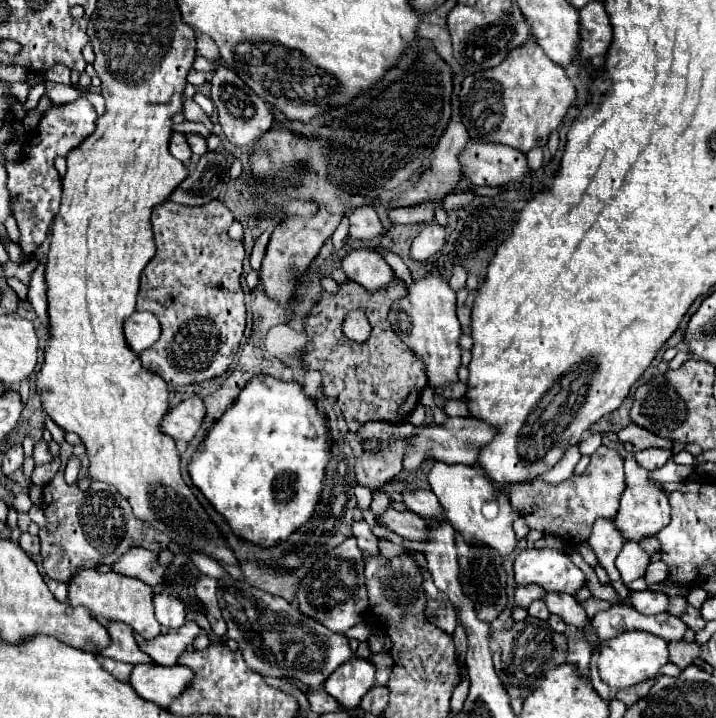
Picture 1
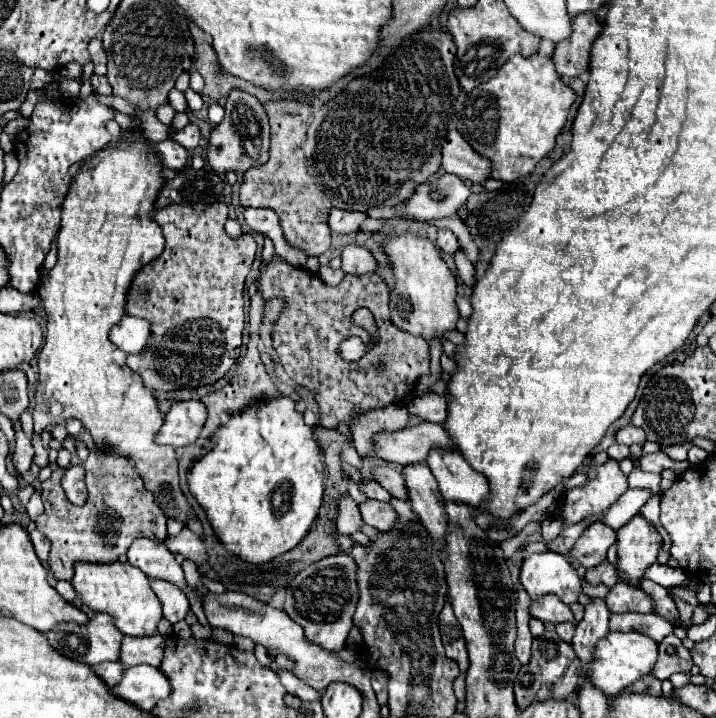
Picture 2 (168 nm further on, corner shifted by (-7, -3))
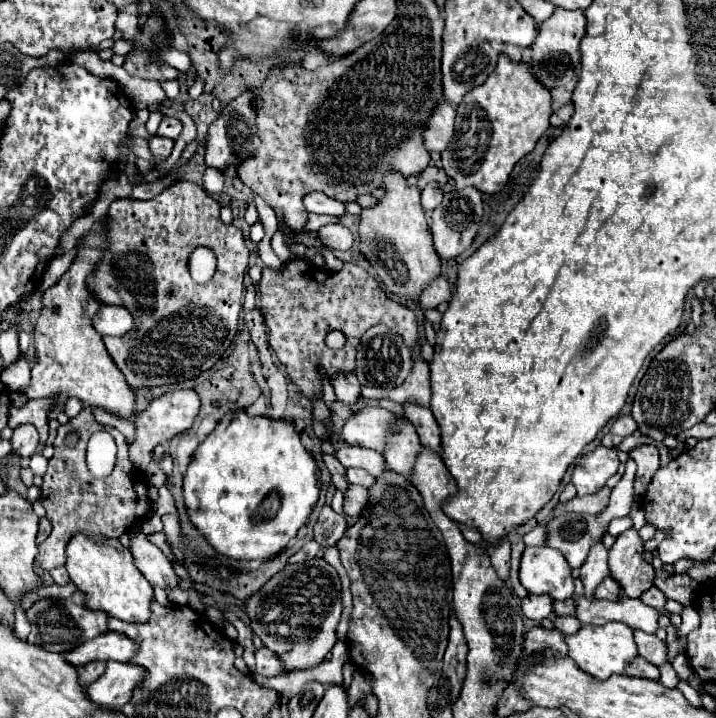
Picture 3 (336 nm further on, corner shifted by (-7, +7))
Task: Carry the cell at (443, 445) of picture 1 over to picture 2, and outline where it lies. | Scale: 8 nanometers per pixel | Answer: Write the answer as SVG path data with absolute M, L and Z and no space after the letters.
M421 422L395 432L379 432L379 436L375 436L375 456L395 464L425 460L433 446L449 448L447 432L441 424L433 422Z

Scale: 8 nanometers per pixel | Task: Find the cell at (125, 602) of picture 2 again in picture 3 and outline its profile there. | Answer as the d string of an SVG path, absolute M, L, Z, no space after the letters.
M75 534L67 544L67 564L65 564L73 584L87 594L87 606L91 610L103 610L105 614L125 620L125 622L147 622L151 618L151 602L153 602L153 588L145 580L145 576L135 568L133 554L129 548L123 548L119 540L111 540L111 544L105 538Z

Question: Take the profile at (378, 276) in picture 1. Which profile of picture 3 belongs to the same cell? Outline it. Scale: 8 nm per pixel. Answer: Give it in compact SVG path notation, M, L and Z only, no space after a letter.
M329 224L319 228L319 240L329 250L349 250L353 246L353 234L341 224Z

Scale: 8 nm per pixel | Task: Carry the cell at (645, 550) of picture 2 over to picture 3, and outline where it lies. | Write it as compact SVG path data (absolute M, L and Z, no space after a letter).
M635 528L619 534L609 550L609 570L611 576L621 584L623 596L639 598L653 586L655 570L643 558L643 552L643 540Z

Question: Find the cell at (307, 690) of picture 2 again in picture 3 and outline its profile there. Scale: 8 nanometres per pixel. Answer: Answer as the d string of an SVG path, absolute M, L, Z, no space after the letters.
M261 648L255 650L257 668L255 672L261 676L287 676L287 670L283 670L283 662L279 662L277 654L271 654L271 650Z

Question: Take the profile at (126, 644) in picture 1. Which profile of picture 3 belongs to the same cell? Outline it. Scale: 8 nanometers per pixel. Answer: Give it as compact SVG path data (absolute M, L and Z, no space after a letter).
M75 592L71 598L39 598L29 610L27 610L31 632L29 642L45 648L47 652L67 654L75 646L81 646L83 642L91 638L99 638L99 634L107 634L107 614L99 610L89 610L83 602L83 592Z

